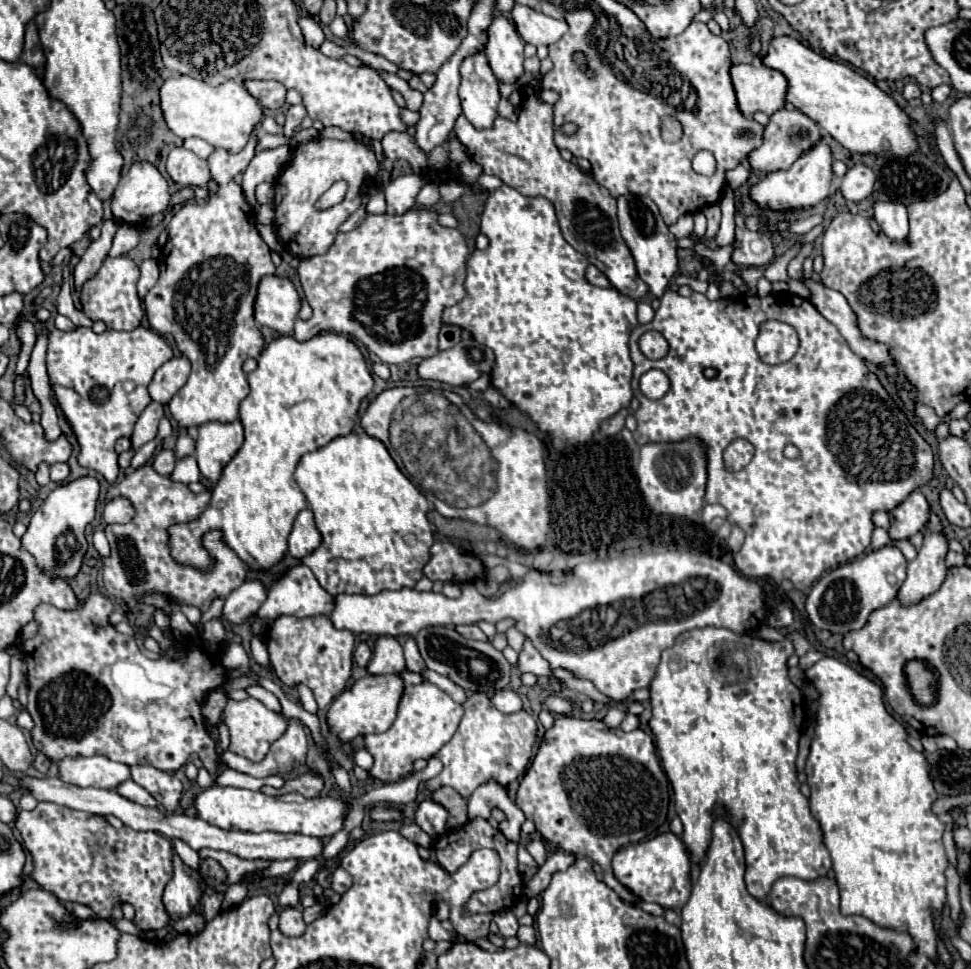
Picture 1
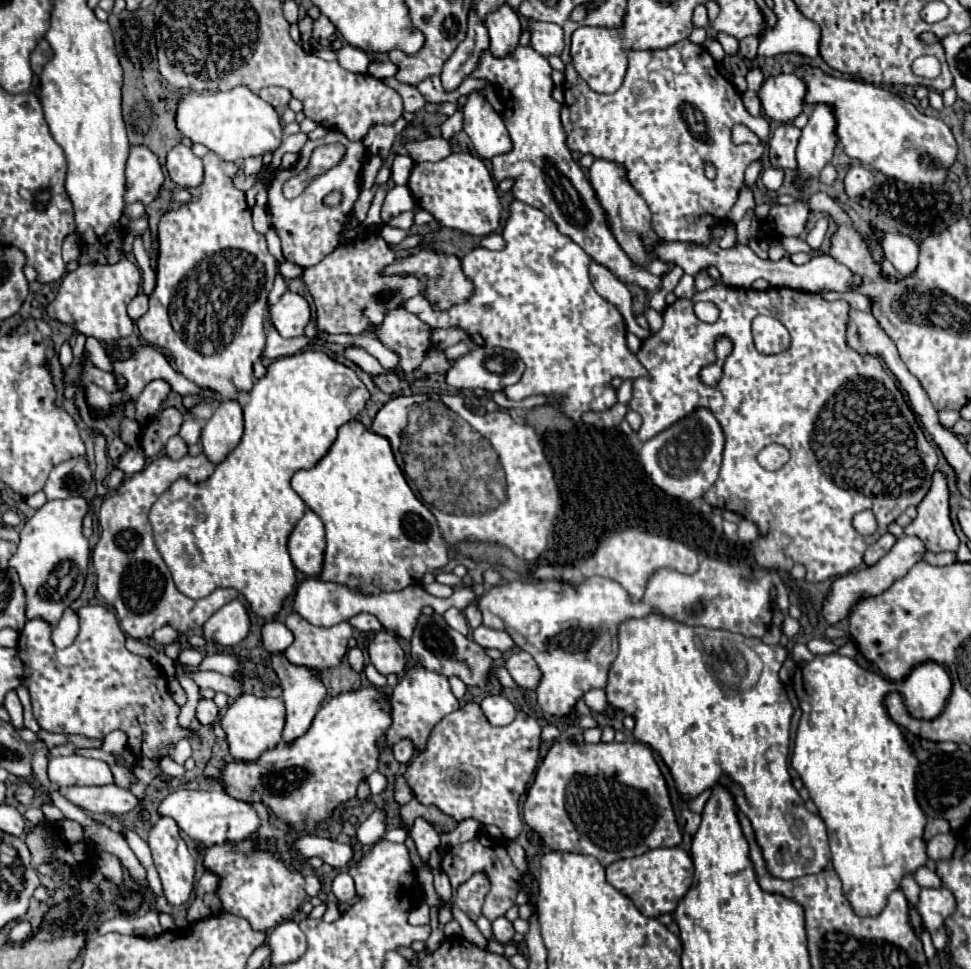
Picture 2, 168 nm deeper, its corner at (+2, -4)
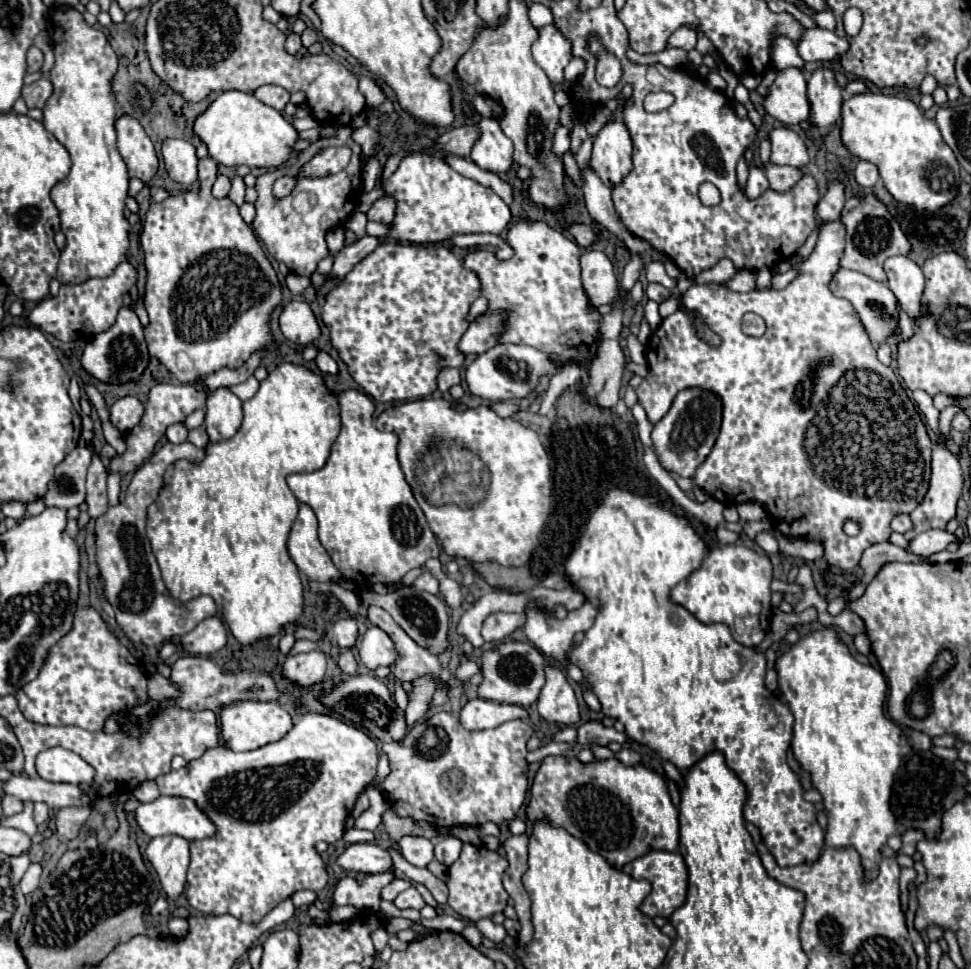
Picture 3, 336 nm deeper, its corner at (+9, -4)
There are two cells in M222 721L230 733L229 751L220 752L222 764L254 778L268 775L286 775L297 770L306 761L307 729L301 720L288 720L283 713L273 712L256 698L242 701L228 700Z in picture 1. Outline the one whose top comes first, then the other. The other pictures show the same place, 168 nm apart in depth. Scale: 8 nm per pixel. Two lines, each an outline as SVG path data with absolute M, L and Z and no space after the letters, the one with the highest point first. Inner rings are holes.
M251 697L242 701L228 700L223 709L222 721L230 733L229 751L255 763L263 761L271 744L281 738L288 725L288 718L283 713L273 712L259 700Z
M288 720L281 738L271 744L270 750L262 762L250 762L248 758L238 756L231 751L220 752L222 764L254 778L266 778L268 775L286 775L297 770L306 761L308 739L307 729L301 720Z

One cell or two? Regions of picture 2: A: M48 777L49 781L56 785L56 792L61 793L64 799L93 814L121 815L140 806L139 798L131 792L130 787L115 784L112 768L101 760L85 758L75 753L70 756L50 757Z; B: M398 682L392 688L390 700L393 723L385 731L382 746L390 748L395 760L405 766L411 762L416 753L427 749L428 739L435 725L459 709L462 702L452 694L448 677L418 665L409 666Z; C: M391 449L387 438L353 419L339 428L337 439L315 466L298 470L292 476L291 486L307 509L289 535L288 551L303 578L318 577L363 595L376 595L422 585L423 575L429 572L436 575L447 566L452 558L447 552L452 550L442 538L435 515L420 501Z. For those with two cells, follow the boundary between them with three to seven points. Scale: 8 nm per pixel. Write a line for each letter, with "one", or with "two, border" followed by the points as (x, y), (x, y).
A: two, border (114, 783), (70, 785), (57, 788)
B: two, border (391, 750), (401, 739), (406, 738), (416, 752)
C: two, border (307, 508), (320, 519), (325, 533), (325, 547), (318, 576)

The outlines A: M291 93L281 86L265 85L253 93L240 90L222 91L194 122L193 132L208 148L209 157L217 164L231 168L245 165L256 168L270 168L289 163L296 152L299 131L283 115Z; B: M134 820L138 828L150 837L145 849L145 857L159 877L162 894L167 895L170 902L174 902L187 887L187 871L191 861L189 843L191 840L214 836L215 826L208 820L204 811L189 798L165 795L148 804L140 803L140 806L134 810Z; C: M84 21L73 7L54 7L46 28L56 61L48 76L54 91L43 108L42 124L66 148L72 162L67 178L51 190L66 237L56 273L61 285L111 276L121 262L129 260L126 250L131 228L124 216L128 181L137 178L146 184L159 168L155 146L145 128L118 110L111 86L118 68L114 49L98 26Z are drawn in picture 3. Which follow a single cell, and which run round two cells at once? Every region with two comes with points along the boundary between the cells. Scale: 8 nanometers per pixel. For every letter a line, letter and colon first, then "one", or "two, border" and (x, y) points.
A: two, border (252, 93), (267, 103), (281, 113)
B: two, border (150, 839), (157, 835), (175, 834), (189, 842)
C: two, border (118, 110), (113, 122), (116, 149), (130, 177)

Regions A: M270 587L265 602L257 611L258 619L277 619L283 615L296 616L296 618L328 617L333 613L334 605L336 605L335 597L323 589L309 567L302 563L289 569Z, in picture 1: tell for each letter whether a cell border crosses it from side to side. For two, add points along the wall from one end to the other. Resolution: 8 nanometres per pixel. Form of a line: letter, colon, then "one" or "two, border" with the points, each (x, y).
A: one

